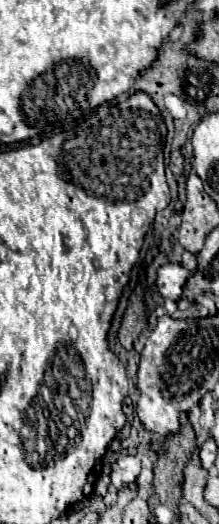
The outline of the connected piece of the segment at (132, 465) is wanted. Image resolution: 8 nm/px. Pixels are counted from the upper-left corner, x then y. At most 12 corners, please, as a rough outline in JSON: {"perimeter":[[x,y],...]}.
{"perimeter":[[124,456],[112,464],[110,478],[120,490],[134,484],[140,460]]}

